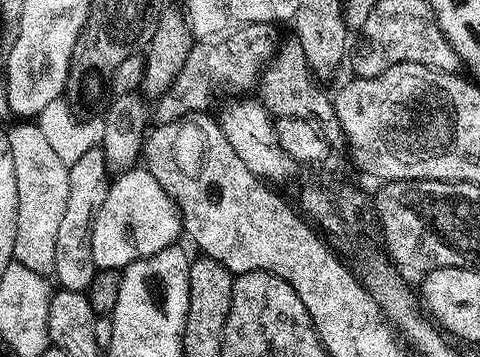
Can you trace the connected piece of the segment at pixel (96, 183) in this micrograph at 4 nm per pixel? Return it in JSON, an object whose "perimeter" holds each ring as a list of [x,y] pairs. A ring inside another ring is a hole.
{"perimeter":[[[97,147],[68,167],[70,195],[66,199],[66,211],[58,230],[58,247],[54,250],[54,281],[60,289],[85,292],[94,279],[97,267],[92,250],[92,221],[96,211],[106,199],[110,174],[106,167],[103,148]]]}

